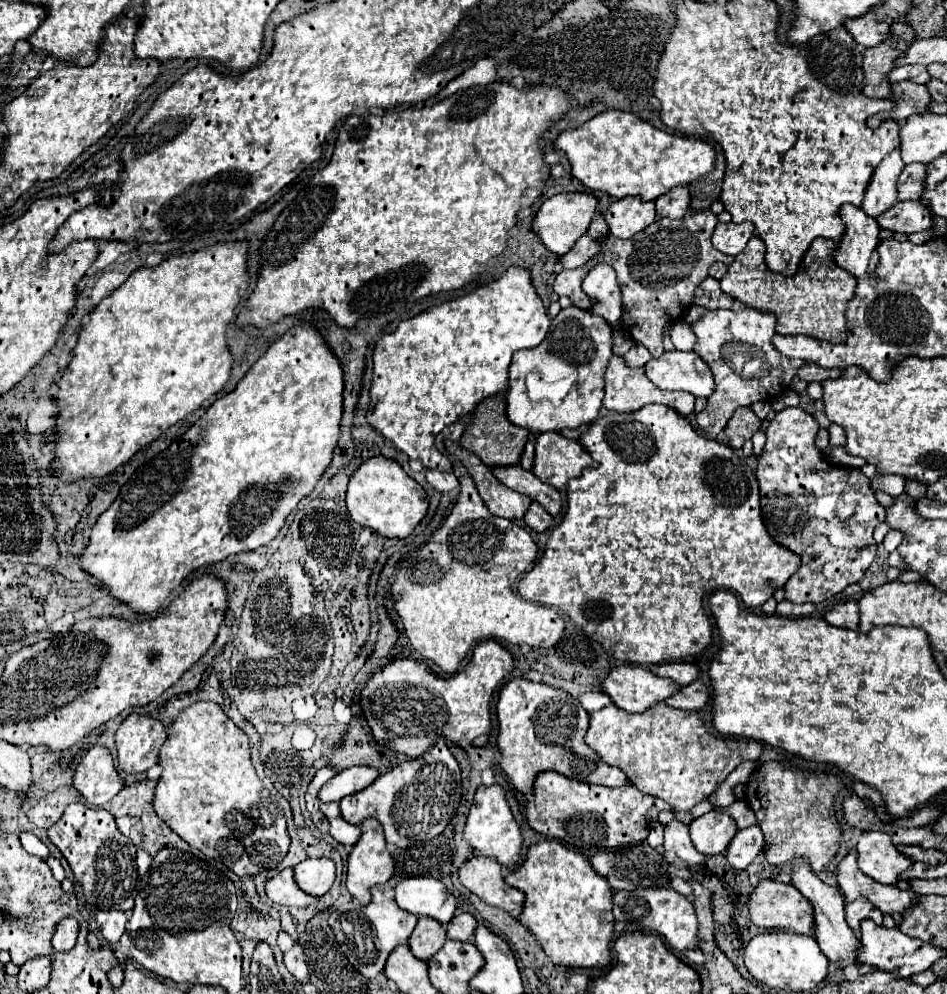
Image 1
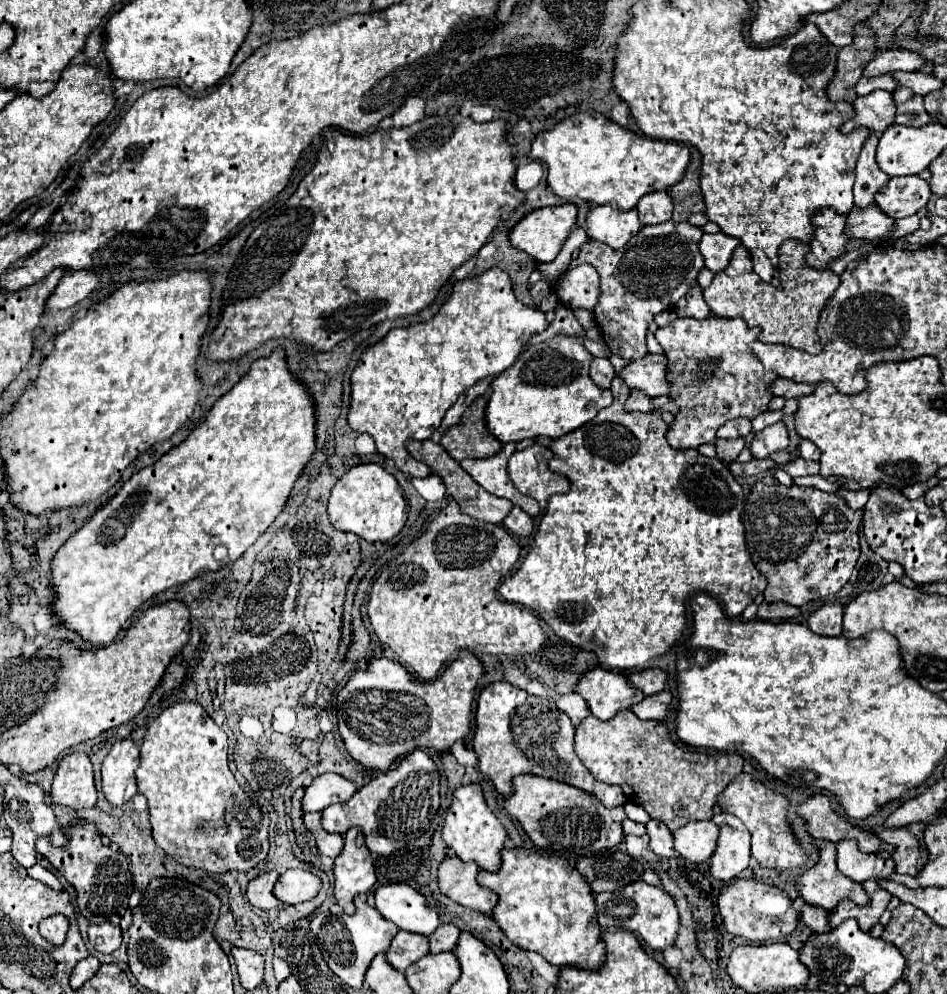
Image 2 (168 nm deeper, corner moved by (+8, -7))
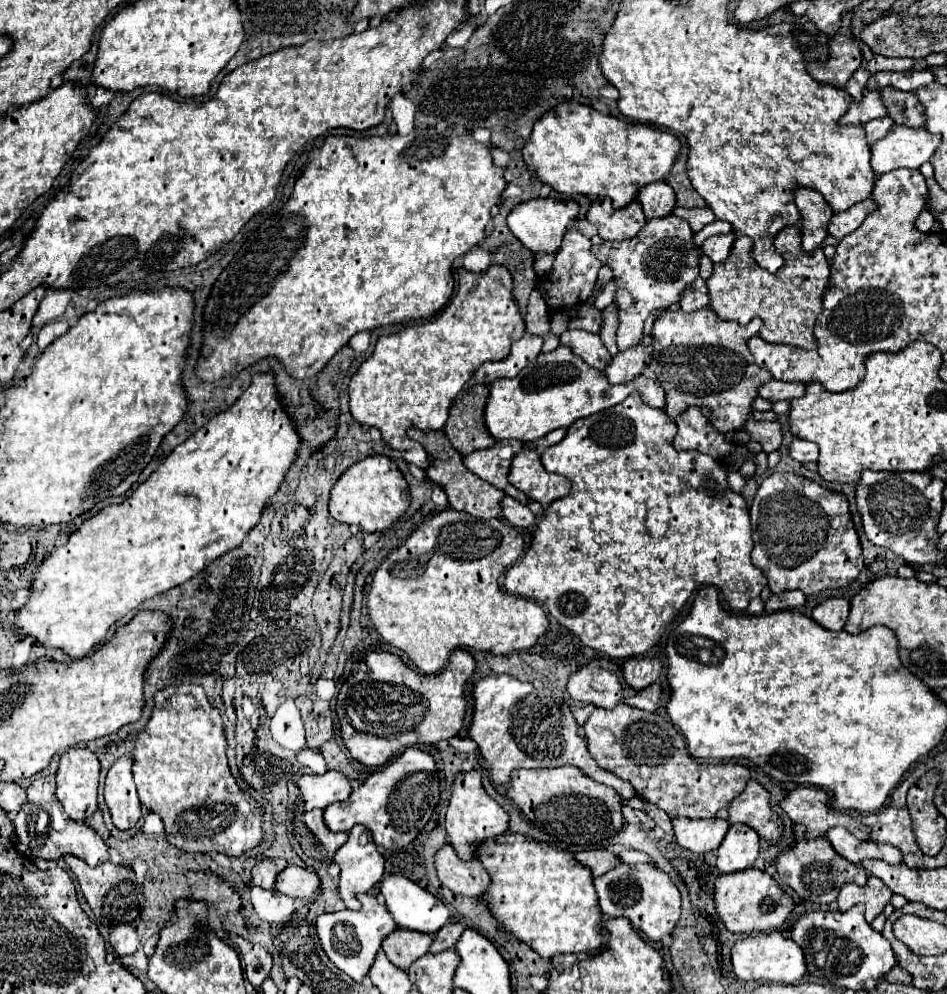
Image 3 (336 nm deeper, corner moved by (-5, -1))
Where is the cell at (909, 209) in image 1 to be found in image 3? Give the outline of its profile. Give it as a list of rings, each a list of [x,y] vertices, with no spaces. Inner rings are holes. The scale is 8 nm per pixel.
[[[867,198],[855,206],[851,206],[851,210],[839,212],[835,214],[835,218],[831,218],[831,236],[835,238],[845,238],[847,234],[855,232],[863,220],[873,214],[877,210],[877,202],[873,198]]]

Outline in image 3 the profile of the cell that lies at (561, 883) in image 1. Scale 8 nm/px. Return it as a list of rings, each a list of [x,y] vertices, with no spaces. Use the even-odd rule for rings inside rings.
[[[507,832],[499,838],[493,838],[491,842],[483,842],[477,860],[489,872],[493,882],[491,890],[487,890],[487,896],[483,896],[489,902],[489,910],[511,934],[515,934],[515,938],[529,944],[543,958],[569,952],[595,952],[607,944],[609,932],[601,926],[603,914],[593,888],[593,876],[587,866],[579,864],[571,852],[537,842],[523,834]]]

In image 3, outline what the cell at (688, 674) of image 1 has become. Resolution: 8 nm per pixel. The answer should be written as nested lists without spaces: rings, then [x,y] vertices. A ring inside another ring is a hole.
[[[641,656],[641,658],[629,658],[621,664],[623,670],[623,678],[625,682],[635,688],[635,690],[643,690],[651,684],[655,684],[661,676],[661,662],[657,658],[651,656]]]

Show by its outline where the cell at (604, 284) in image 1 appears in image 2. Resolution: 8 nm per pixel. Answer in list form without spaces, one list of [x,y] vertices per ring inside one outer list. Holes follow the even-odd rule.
[[[580,264],[572,270],[566,270],[566,276],[554,286],[556,296],[562,304],[574,308],[592,310],[598,302],[598,272],[590,264]]]

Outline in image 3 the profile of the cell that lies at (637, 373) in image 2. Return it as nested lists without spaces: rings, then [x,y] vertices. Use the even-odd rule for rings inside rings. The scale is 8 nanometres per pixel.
[[[633,346],[631,350],[619,352],[613,360],[611,366],[603,372],[611,384],[621,384],[621,382],[631,382],[637,376],[643,374],[643,370],[649,368],[653,360],[655,350],[651,346]]]

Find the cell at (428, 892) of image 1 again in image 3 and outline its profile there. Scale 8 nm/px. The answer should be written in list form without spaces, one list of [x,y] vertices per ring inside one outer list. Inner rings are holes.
[[[387,876],[379,890],[399,928],[435,934],[449,920],[447,906],[405,876]]]

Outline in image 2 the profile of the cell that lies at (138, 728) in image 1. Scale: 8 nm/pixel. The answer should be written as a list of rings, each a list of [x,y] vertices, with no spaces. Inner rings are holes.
[[[120,740],[102,762],[102,792],[114,806],[126,804],[136,794],[134,770],[140,764],[138,746],[132,740]]]

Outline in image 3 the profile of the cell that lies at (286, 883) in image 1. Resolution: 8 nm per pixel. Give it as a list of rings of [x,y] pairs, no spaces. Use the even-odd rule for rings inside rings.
[[[265,858],[265,860],[257,862],[255,868],[253,868],[253,884],[255,886],[261,886],[265,890],[275,890],[275,878],[287,866],[289,866],[287,860],[271,860],[271,858]]]

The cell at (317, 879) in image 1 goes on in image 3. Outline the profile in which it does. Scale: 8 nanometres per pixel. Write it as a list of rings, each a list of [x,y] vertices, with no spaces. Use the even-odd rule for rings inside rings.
[[[287,866],[279,874],[275,886],[277,886],[277,892],[281,892],[285,896],[313,900],[313,896],[321,888],[321,880],[313,870],[307,870],[301,866]]]

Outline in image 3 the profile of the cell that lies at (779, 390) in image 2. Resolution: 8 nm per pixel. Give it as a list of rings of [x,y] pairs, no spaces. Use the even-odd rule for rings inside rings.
[[[771,380],[759,388],[759,396],[771,402],[779,400],[791,400],[791,398],[801,398],[805,394],[805,384],[801,382],[783,382],[783,380]]]

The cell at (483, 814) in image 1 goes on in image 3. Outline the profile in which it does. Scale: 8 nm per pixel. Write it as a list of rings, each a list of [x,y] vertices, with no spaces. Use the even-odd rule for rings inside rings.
[[[477,770],[463,772],[453,782],[453,794],[449,800],[449,810],[445,818],[445,828],[449,834],[449,842],[453,844],[455,852],[463,860],[475,860],[477,850],[483,842],[501,836],[509,830],[509,814],[485,792],[481,784],[481,774]]]

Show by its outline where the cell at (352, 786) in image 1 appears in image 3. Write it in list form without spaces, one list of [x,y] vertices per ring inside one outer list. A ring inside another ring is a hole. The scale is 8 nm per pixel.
[[[329,770],[323,776],[309,774],[297,780],[297,786],[305,800],[305,810],[327,808],[333,802],[347,800],[351,794],[351,782],[343,772]]]

